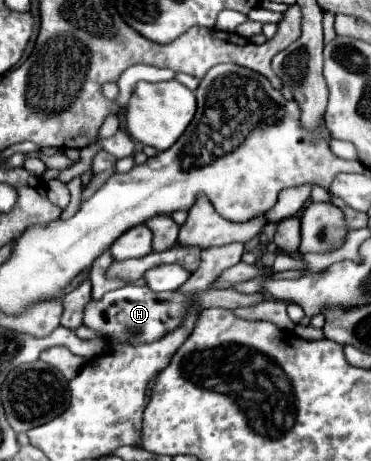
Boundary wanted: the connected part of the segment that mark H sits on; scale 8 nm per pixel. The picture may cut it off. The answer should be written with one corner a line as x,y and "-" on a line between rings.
123,286
119,290
107,292
99,302
89,302
85,308
83,324
99,330
105,338
115,338
119,342
139,344
159,340
169,330
177,328
187,310
187,300
179,292
153,292
147,286

